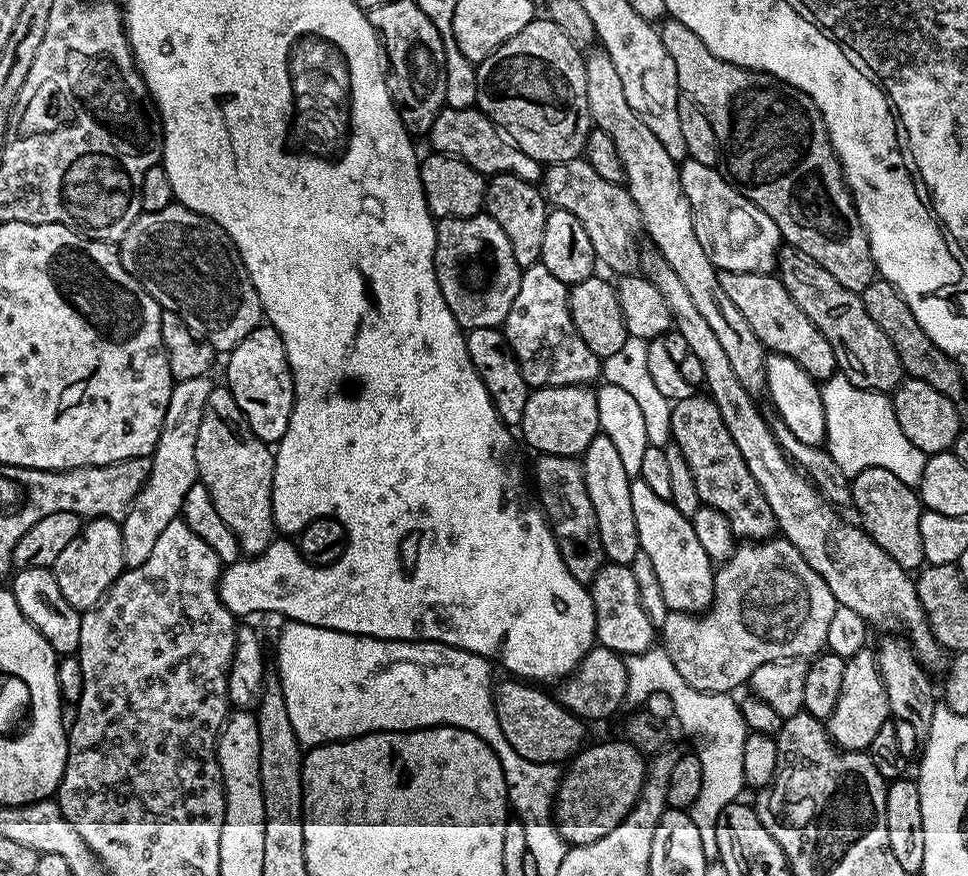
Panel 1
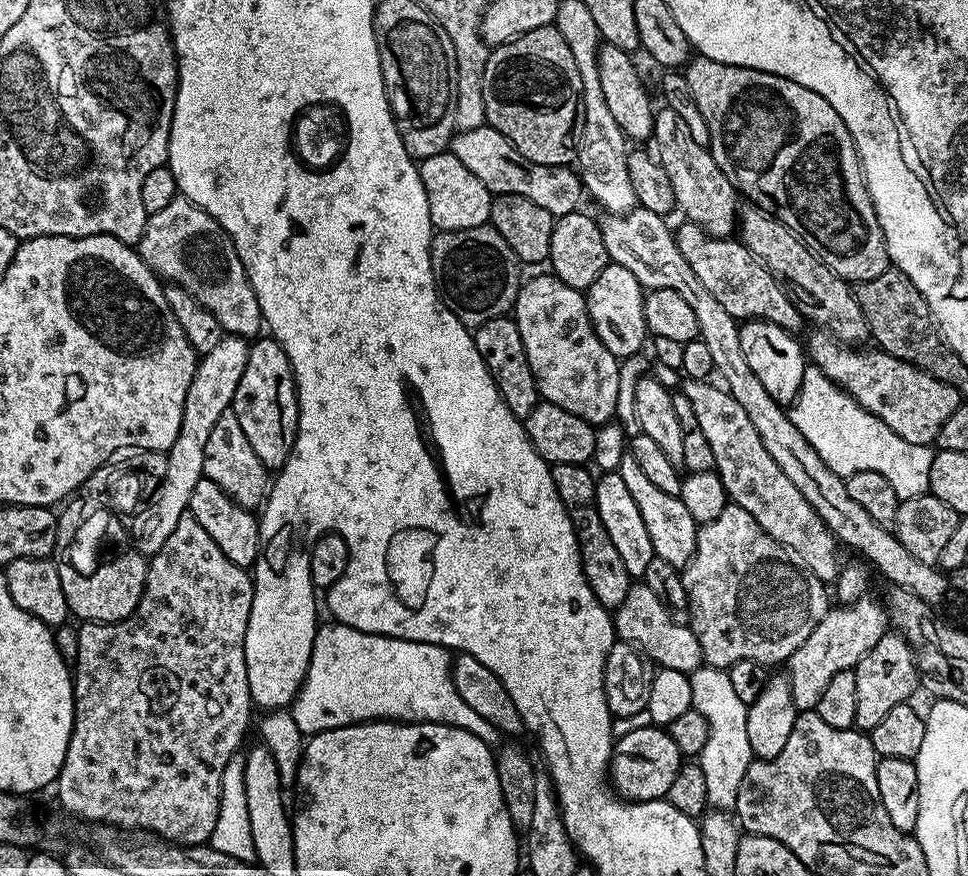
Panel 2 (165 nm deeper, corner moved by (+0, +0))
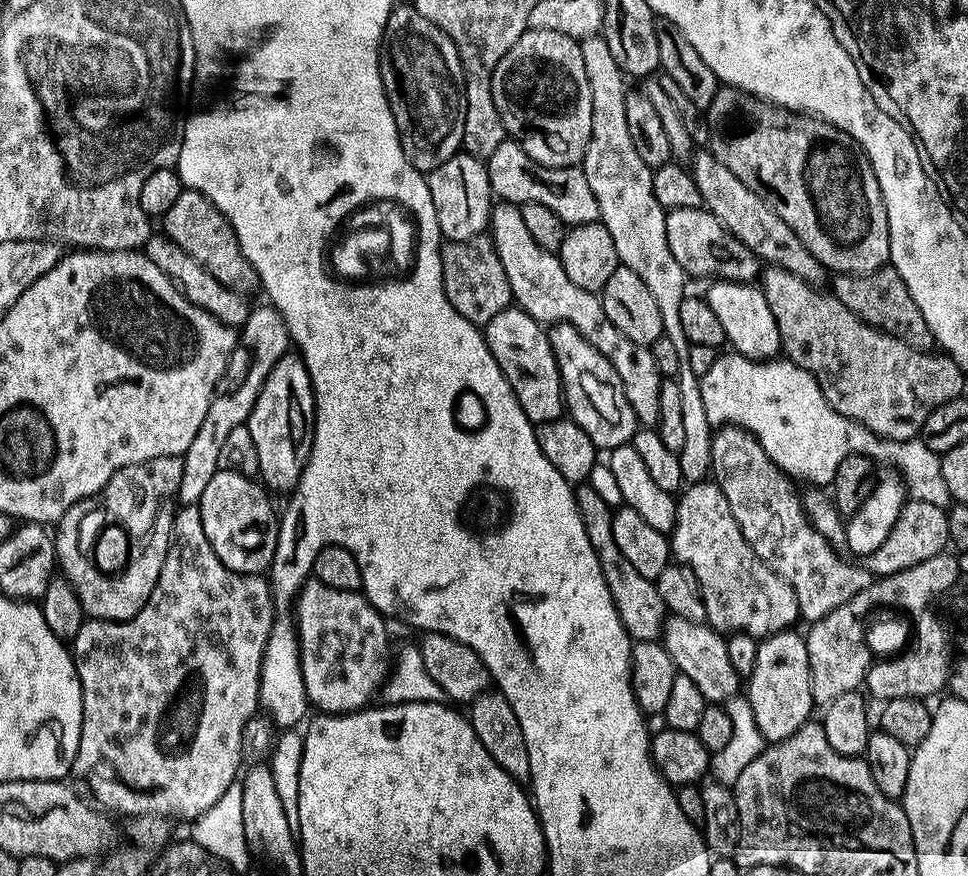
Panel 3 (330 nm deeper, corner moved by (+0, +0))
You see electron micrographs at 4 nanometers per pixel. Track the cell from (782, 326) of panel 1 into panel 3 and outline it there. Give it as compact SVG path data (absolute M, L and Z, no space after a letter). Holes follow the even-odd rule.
M695 208L694 210L674 210L665 215L666 220L666 239L670 246L670 251L674 254L675 261L689 277L709 276L709 281L733 280L739 284L747 284L755 281L762 272L762 261L738 238L732 236L731 230L722 226L718 218L707 208Z

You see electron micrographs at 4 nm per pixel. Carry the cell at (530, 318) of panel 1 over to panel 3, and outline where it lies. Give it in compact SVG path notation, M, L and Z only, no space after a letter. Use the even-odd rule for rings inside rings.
M553 324L547 329L547 334L558 364L564 406L570 419L590 434L590 442L594 442L598 450L611 450L629 443L638 421L634 410L630 410L630 402L626 402L626 394L622 390L622 382L618 382L614 366L610 366L608 359L598 354L598 350L594 350L594 346L574 330L574 326Z

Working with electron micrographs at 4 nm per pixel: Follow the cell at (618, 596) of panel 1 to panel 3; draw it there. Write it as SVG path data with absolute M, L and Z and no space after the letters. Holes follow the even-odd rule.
M669 615L664 621L662 633L664 649L670 654L679 675L690 678L698 690L702 690L705 701L723 705L742 688L742 677L734 670L726 654L727 639L709 628L707 623L686 622L686 618Z

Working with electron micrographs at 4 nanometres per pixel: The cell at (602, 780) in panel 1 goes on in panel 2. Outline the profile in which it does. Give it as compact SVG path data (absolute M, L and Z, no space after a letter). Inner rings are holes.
M660 726L647 727L630 729L612 745L610 784L615 795L628 802L665 799L682 763L672 735Z

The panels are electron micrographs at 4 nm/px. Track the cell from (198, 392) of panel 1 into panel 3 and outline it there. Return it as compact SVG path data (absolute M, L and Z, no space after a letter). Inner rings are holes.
M253 307L243 328L238 332L243 347L245 344L246 347L252 348L252 361L249 362L244 377L229 390L228 396L217 394L212 397L210 410L206 410L206 418L202 418L202 426L198 426L198 434L194 434L194 442L190 442L183 454L182 486L178 493L181 505L199 504L210 478L214 478L214 474L220 471L218 453L222 450L225 438L229 436L230 430L234 430L239 424L248 423L248 415L250 410L254 410L254 402L262 390L262 382L266 382L266 374L270 374L274 362L278 362L278 358L282 358L290 350L288 331L282 314L274 307L263 307Z

